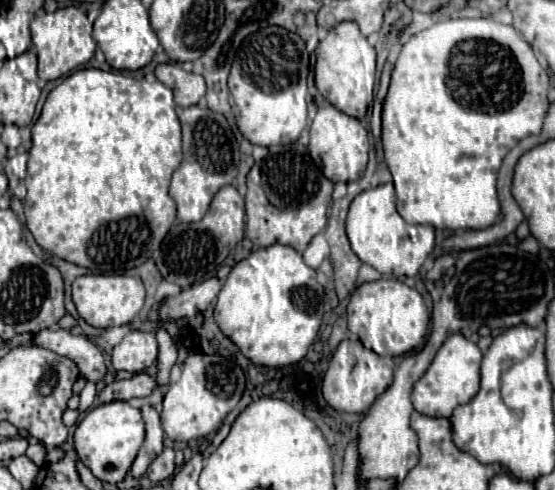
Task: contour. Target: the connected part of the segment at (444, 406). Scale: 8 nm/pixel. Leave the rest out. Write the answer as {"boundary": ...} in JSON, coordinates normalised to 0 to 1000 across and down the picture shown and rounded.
{"boundary":[[[816,680],[787,716],[769,761],[744,786],[741,818],[748,839],[766,843],[773,851],[813,851],[823,827],[845,822],[863,798],[867,729],[867,712],[852,696],[838,692],[831,680]]]}

